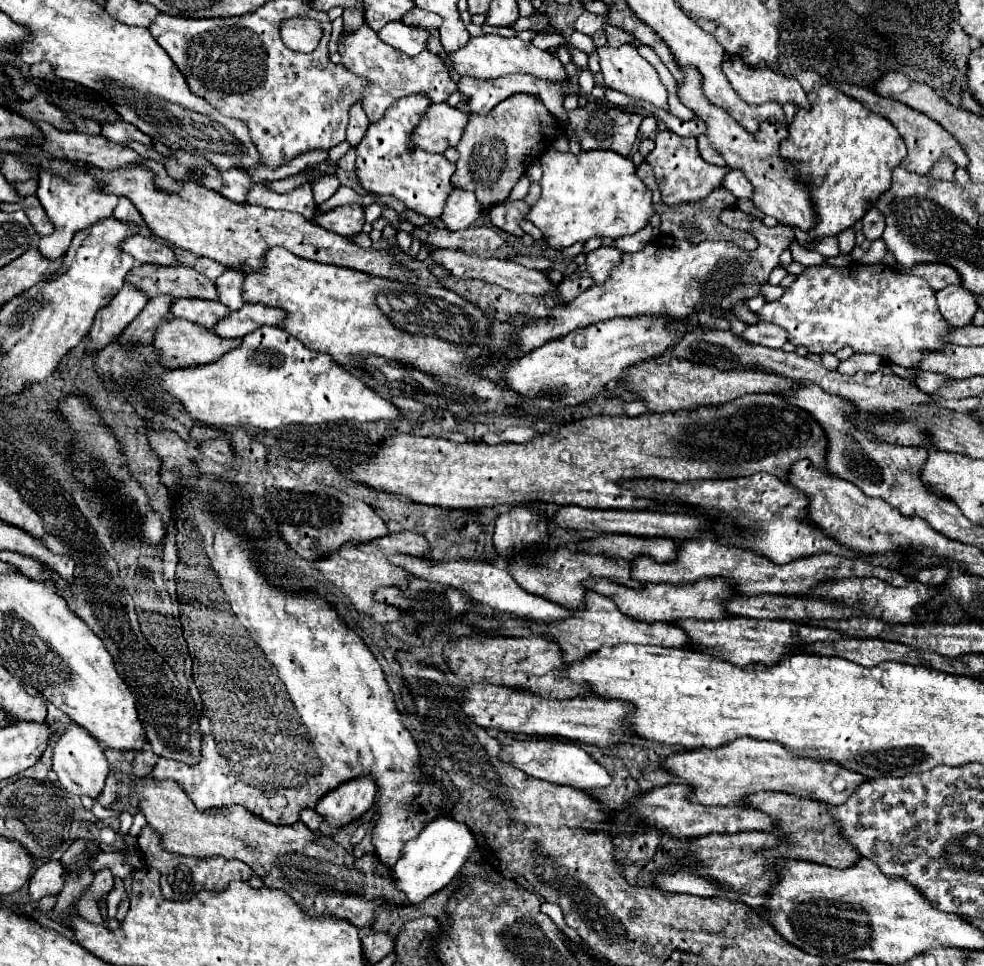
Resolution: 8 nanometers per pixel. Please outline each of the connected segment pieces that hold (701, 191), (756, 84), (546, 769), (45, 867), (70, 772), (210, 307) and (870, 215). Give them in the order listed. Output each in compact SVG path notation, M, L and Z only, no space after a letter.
M660 131L654 139L656 147L646 157L650 167L654 169L656 183L662 193L662 201L668 205L684 203L684 201L698 201L710 195L714 187L720 187L722 177L728 173L728 167L714 167L706 163L696 149L696 137L678 137L672 131Z
M742 59L724 61L722 63L724 75L728 77L732 89L746 101L746 103L768 103L776 101L780 105L794 103L796 107L808 109L806 93L802 91L800 83L796 79L788 79L765 63L756 67L750 67L748 63L742 63Z
M516 739L512 743L502 743L500 761L510 763L512 767L558 785L570 785L574 789L594 789L594 787L608 787L612 777L608 771L598 765L586 751L570 741L554 741L554 739Z
M46 861L34 871L29 895L31 900L40 901L46 895L58 895L60 887L64 887L64 867L60 867L60 861Z
M70 725L68 731L60 737L58 745L54 747L54 765L52 765L54 773L58 775L60 785L74 795L88 795L90 799L96 799L100 795L100 791L104 789L104 781L110 773L110 765L104 757L104 751L100 747L100 743L96 739L92 739L92 735L78 727L78 725Z
M174 299L170 313L174 317L204 325L212 329L222 317L226 317L230 311L218 301L206 301L206 299Z
M872 207L862 219L862 233L866 237L862 243L862 249L868 249L870 243L882 235L882 231L884 231L884 215Z

